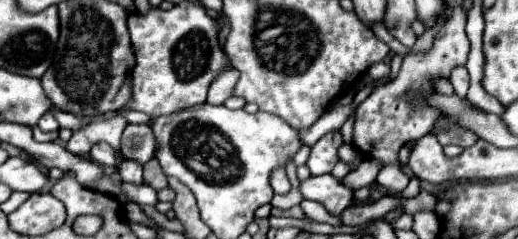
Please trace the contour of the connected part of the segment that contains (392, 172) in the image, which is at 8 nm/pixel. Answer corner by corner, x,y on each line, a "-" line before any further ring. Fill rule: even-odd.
396,161
379,171
376,182
383,187
390,187
395,193
401,193
407,187
409,178
402,172
400,162

